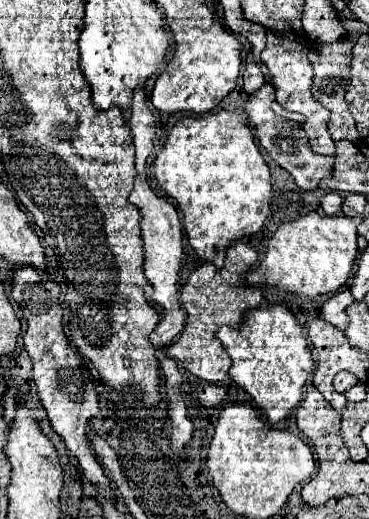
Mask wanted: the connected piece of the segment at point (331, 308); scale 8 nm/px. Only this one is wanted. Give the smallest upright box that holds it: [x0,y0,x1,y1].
[321,289,353,331]

